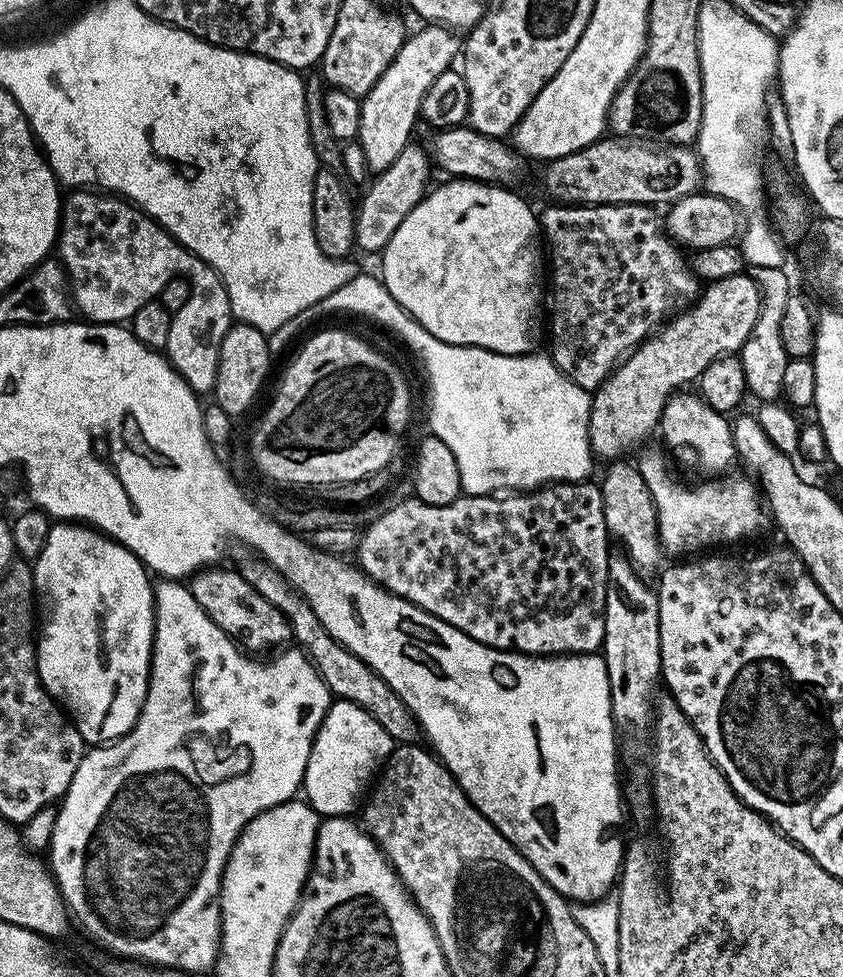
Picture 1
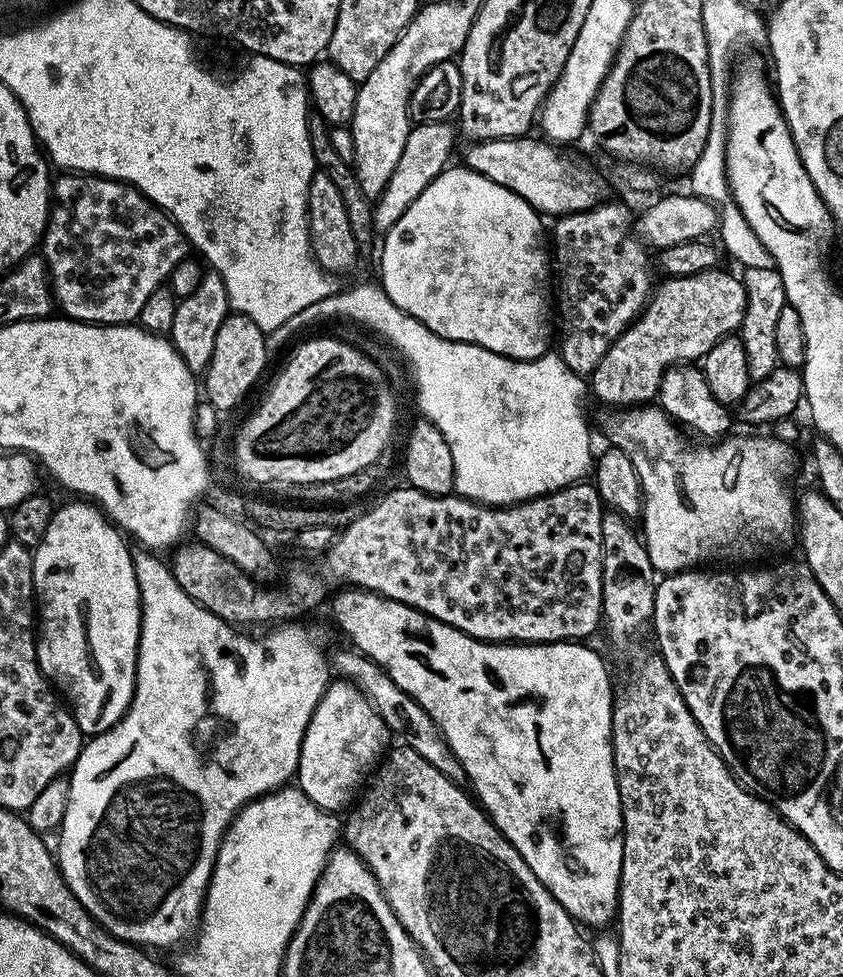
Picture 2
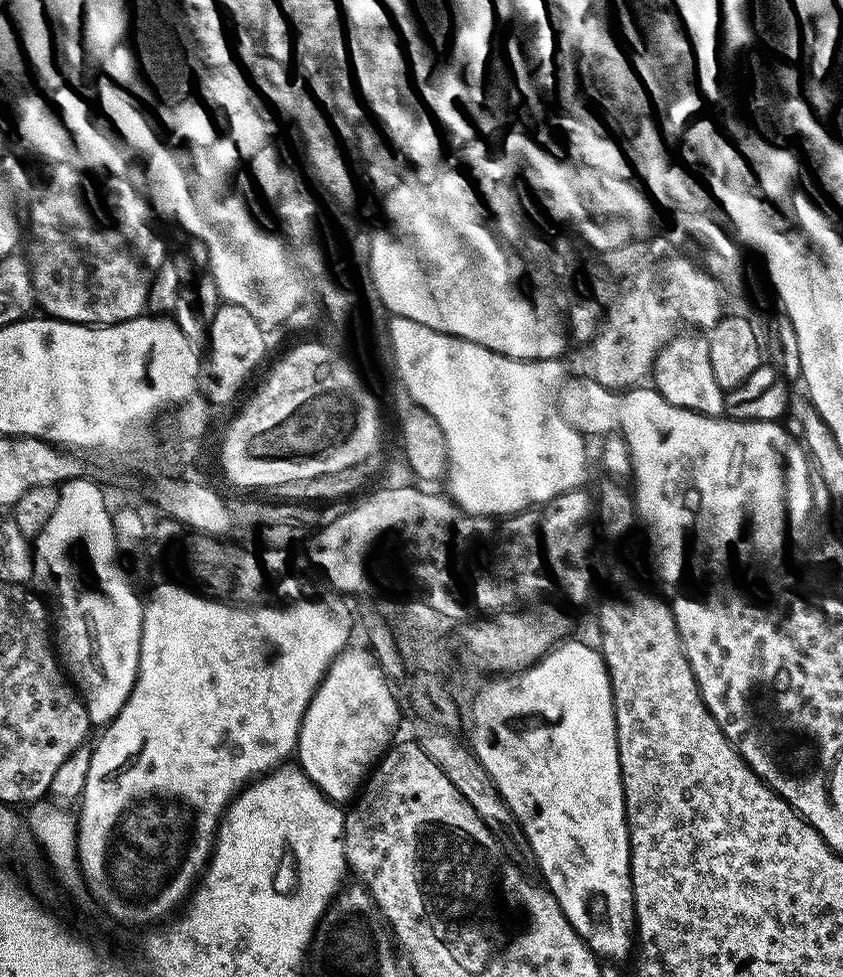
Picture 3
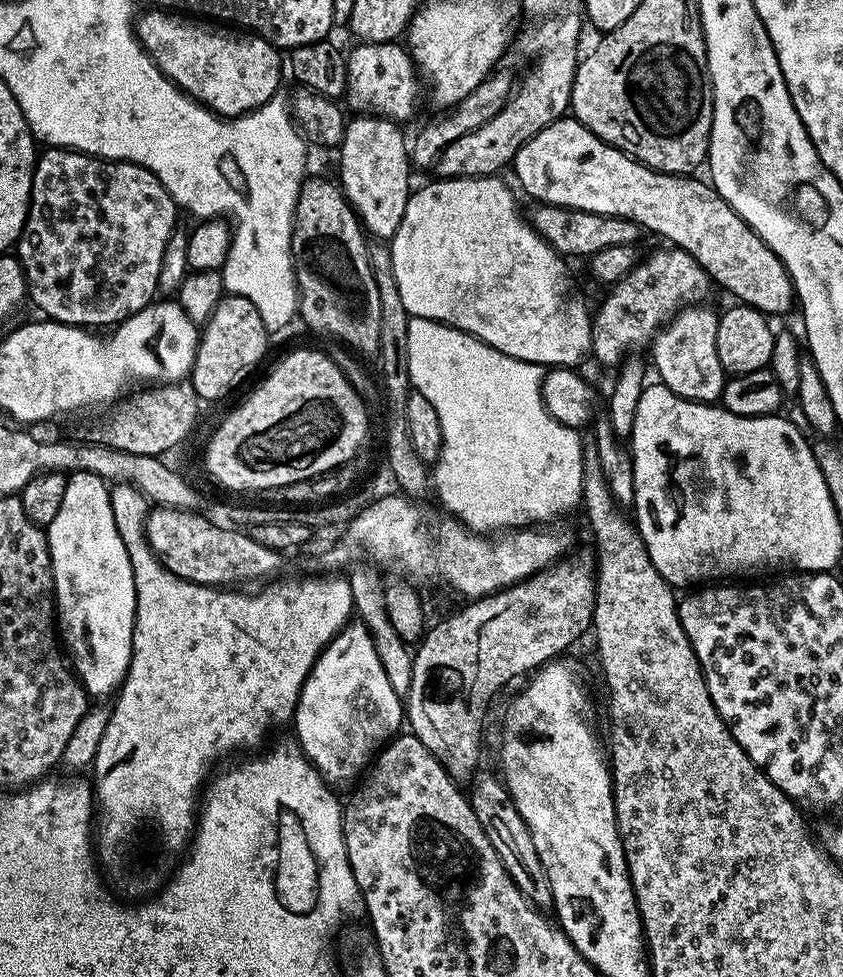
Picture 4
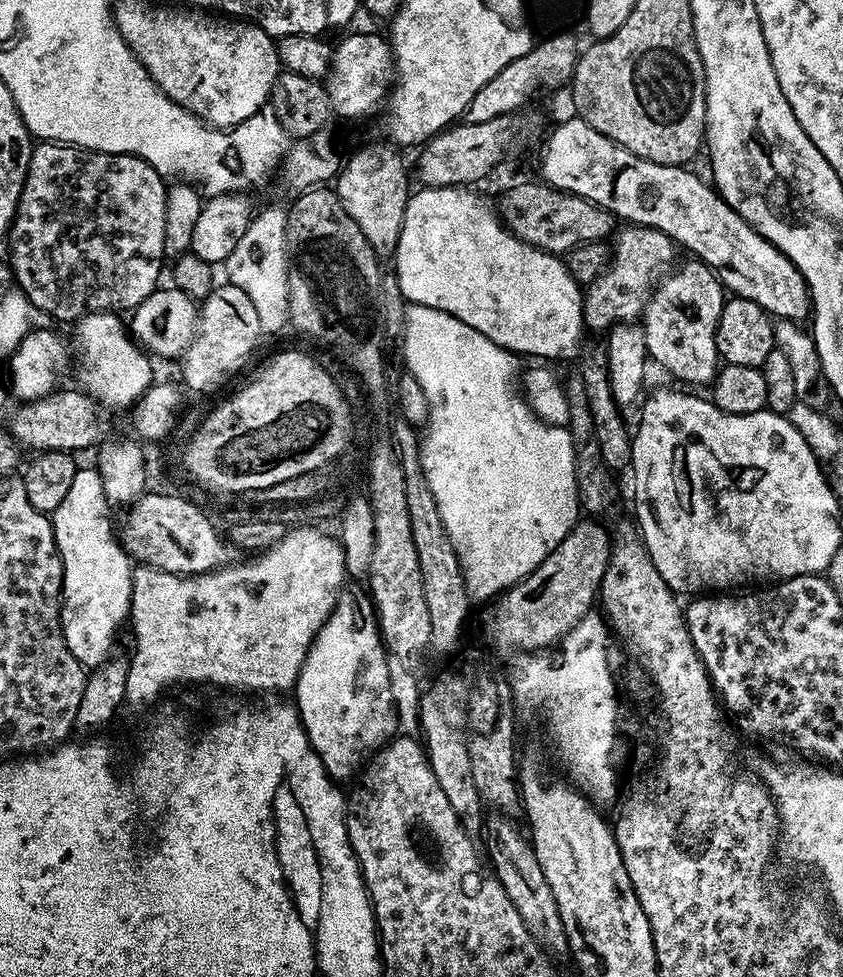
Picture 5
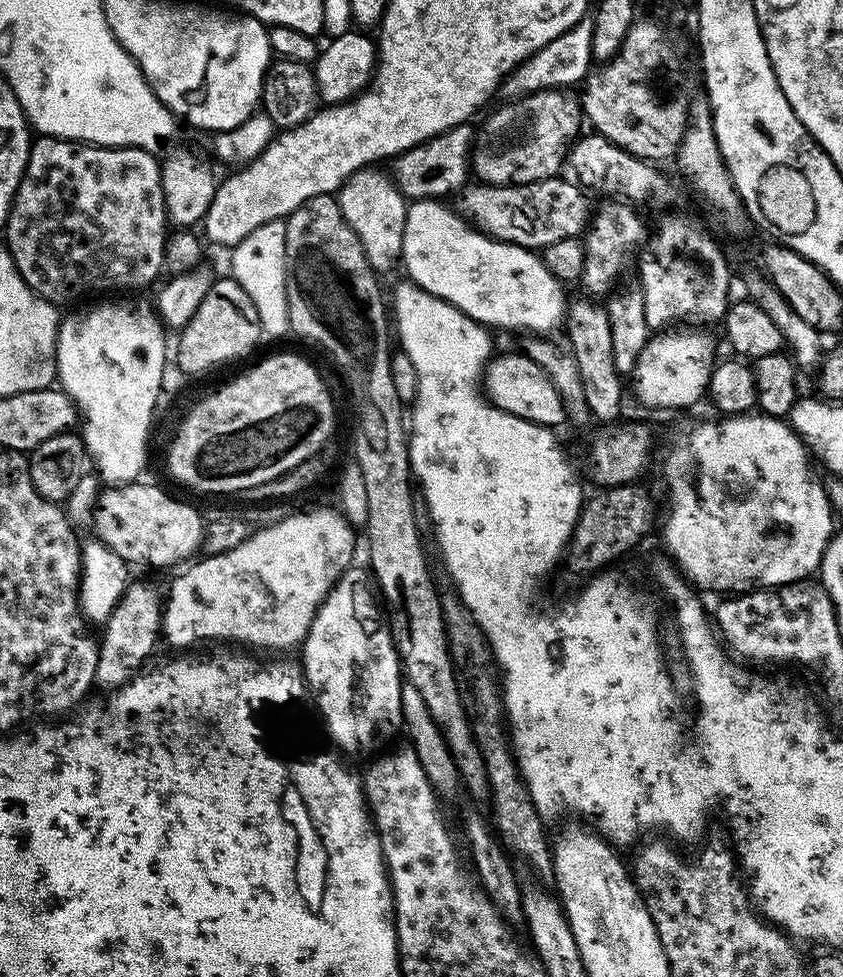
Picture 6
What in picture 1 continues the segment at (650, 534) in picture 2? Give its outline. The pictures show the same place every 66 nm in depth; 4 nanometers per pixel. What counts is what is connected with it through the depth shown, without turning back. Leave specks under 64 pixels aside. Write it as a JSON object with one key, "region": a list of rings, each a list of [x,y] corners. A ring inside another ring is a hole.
{"region":[[[652,448],[649,452],[643,452],[639,453],[638,467],[654,498],[660,545],[667,555],[669,552],[672,558],[680,558],[685,554],[700,554],[705,551],[704,544],[712,544],[715,540],[732,544],[735,540],[754,535],[763,526],[765,513],[762,511],[762,500],[757,485],[751,479],[748,481],[744,476],[728,474],[711,482],[696,482],[693,488],[687,488],[672,477],[663,451],[660,453]]]}

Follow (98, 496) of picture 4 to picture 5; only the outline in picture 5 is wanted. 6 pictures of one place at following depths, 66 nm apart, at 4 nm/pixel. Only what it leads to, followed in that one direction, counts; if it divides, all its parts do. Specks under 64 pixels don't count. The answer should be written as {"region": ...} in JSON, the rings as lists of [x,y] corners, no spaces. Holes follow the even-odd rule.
{"region":[[[77,467],[74,483],[56,512],[51,513],[52,529],[64,567],[64,590],[60,601],[60,625],[64,627],[64,641],[85,669],[95,670],[113,655],[116,635],[125,626],[132,606],[133,561],[124,551],[123,543],[112,533],[108,517],[110,505],[104,493],[104,480],[95,467]]]}

